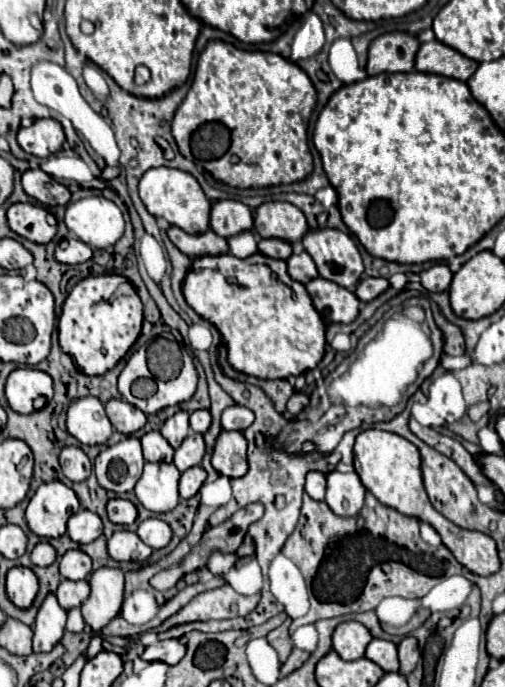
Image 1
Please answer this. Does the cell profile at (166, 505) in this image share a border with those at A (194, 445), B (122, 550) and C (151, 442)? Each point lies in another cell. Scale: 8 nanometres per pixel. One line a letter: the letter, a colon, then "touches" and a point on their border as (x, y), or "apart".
A: touches (176, 467)
B: apart
C: touches (159, 462)

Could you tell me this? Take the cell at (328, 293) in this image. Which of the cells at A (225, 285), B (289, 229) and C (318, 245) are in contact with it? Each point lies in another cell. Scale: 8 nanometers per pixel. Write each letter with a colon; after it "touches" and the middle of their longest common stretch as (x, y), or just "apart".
A: touches (314, 305)
B: apart
C: touches (335, 282)

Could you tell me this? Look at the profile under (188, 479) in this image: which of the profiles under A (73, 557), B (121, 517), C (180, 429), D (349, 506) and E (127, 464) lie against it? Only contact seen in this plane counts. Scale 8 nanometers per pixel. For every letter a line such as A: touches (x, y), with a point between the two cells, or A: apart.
A: apart
B: apart
C: apart
D: apart
E: apart

